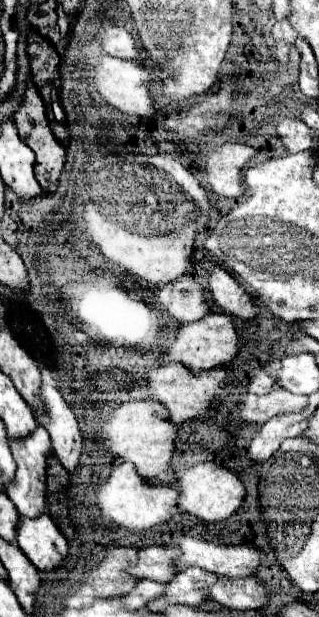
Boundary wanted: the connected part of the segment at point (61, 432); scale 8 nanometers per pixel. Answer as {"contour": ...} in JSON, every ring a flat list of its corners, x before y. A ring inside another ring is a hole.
{"contour":[[43,383,41,399,45,401,45,415,39,413,35,415,51,435,55,457,61,461,65,471,73,473,75,467,79,465,81,443,83,443,77,419,57,389]]}

